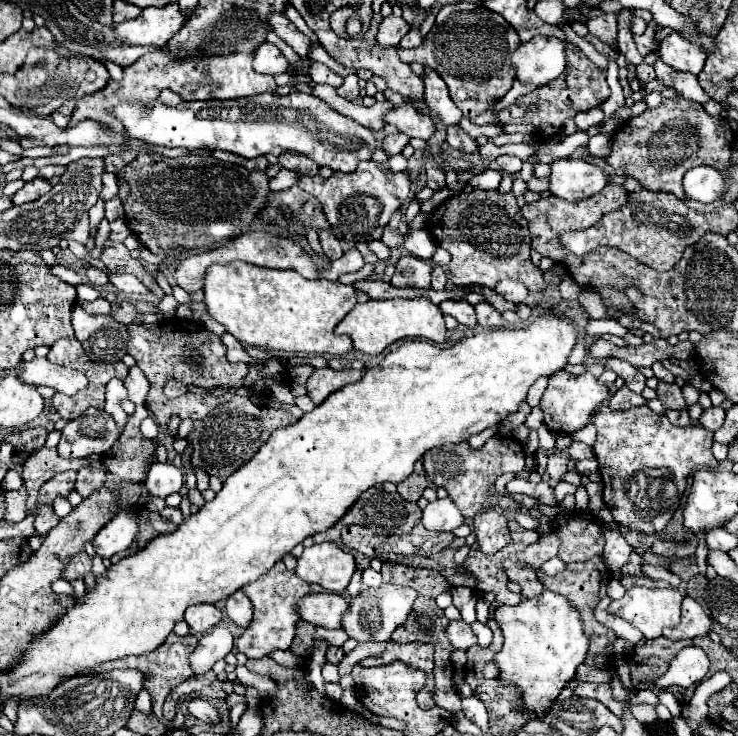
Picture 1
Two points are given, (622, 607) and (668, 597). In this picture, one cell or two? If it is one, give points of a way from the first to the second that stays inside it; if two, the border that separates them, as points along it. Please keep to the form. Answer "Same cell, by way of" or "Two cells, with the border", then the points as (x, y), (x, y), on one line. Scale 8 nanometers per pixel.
Same cell, by way of (645, 607)

